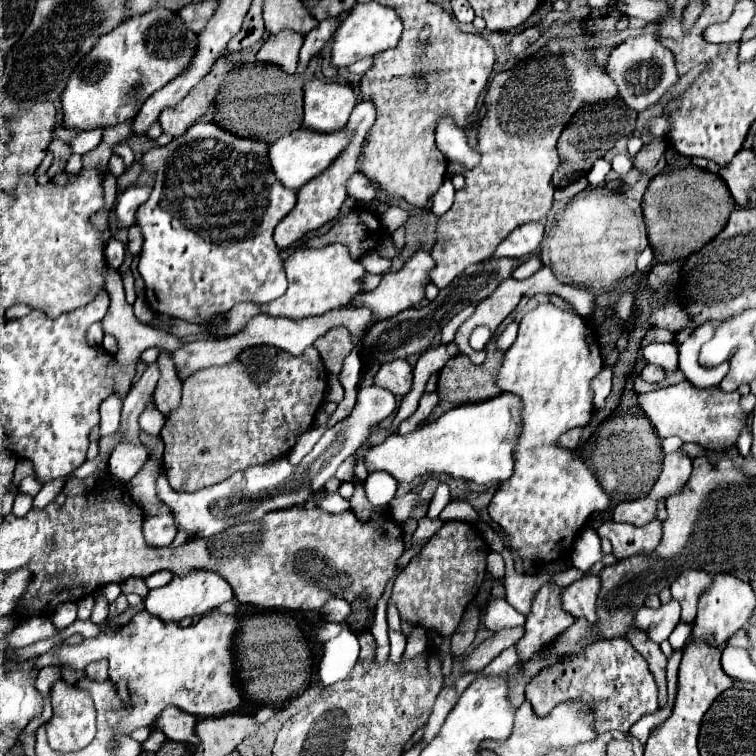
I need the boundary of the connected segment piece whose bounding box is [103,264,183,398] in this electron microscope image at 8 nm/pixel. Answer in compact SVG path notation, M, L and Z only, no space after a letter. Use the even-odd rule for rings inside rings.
M105 264L103 276L105 276L105 288L109 288L109 298L111 298L109 312L107 312L107 316L103 318L103 328L105 328L107 334L113 334L113 336L117 338L117 346L119 346L119 350L117 350L119 358L117 358L117 360L121 362L121 368L123 368L123 372L119 372L117 378L115 378L115 380L117 380L117 396L119 396L119 398L125 398L125 394L127 394L129 388L131 388L131 378L133 378L133 374L135 374L135 362L139 360L141 352L143 352L145 348L149 348L149 346L161 346L161 348L167 348L167 350L173 352L175 348L181 348L181 346L183 346L183 340L177 338L177 336L171 336L171 334L167 334L167 332L163 332L163 330L157 330L157 328L153 328L153 326L147 326L147 324L143 324L143 322L139 322L139 320L135 318L133 306L129 306L129 304L125 302L123 280L121 280L121 276L119 276L119 272L117 272L115 268L111 268L109 264Z

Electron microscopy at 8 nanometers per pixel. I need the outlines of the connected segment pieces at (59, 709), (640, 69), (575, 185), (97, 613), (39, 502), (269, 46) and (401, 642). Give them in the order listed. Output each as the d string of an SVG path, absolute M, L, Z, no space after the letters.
M57 680L51 686L51 706L53 706L53 716L47 722L47 740L53 750L77 752L95 738L95 706L87 690L67 684L65 680Z
M653 34L625 38L619 46L611 50L605 64L605 72L615 82L619 96L625 100L625 104L637 112L653 106L665 94L665 90L671 88L679 78L673 52L663 48Z
M586 177L579 178L565 188L557 188L554 193L554 200L569 200L583 191L589 185Z
M95 590L93 596L95 596L95 608L93 608L93 614L91 614L91 622L103 624L107 620L107 612L109 612L107 606L109 606L109 602L105 600L103 590Z
M55 480L55 482L47 482L47 484L43 484L43 488L39 490L39 494L33 498L33 508L43 510L49 502L55 500L55 496L61 492L63 484L65 484L65 480Z
M283 30L275 36L269 36L263 42L261 50L257 52L257 62L259 64L275 64L275 66L283 68L285 72L295 72L301 46L303 46L301 34Z
M389 632L389 640L391 640L391 662L399 664L401 662L401 654L405 650L405 636L401 632Z

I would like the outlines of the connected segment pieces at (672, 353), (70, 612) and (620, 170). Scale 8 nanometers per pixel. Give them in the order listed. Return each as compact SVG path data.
M659 342L647 344L643 348L643 358L649 364L655 364L655 366L663 368L667 374L675 374L679 370L677 368L679 352L677 352L677 346L675 344L659 344Z
M63 602L63 604L59 604L57 610L51 616L51 622L59 630L71 626L75 620L77 620L77 602Z
M619 154L619 156L615 156L615 158L613 158L613 170L615 170L617 174L625 176L625 174L627 174L631 168L633 168L633 164L631 164L629 156L623 156L623 154Z

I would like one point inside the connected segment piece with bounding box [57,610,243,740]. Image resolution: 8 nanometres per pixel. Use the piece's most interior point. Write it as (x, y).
(155, 664)

